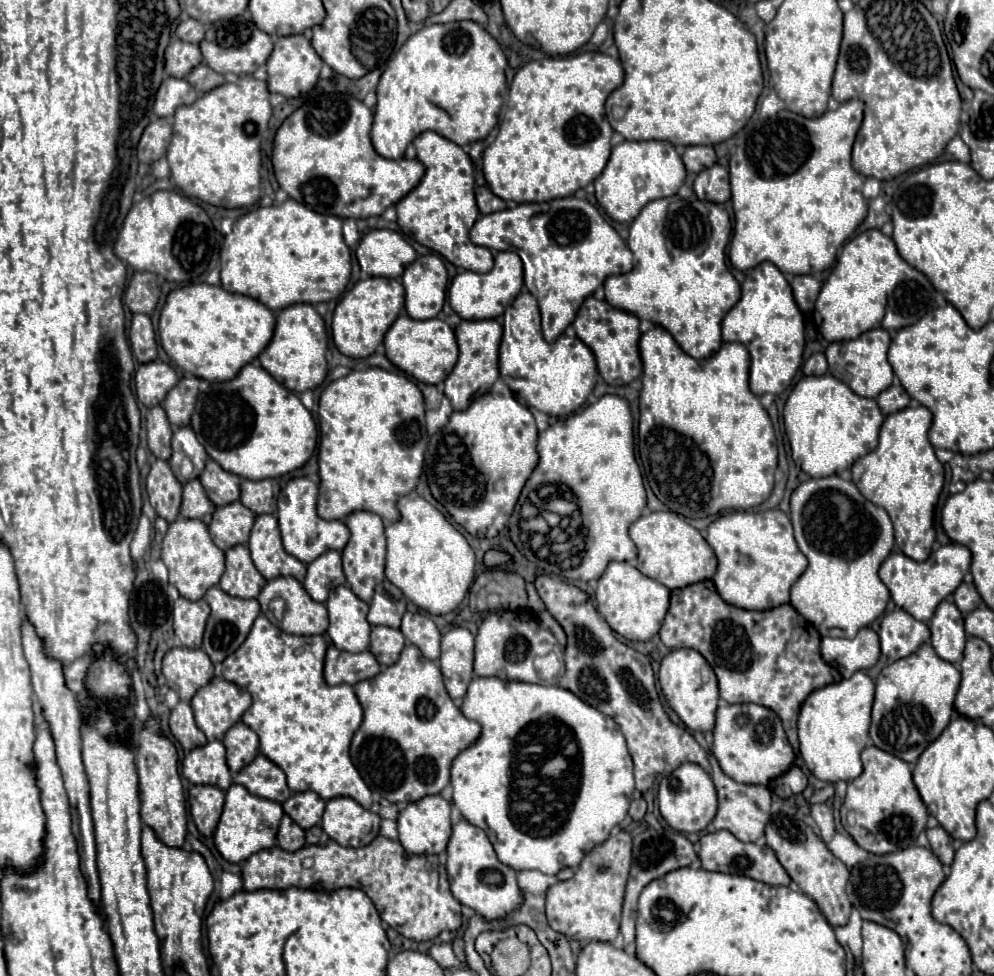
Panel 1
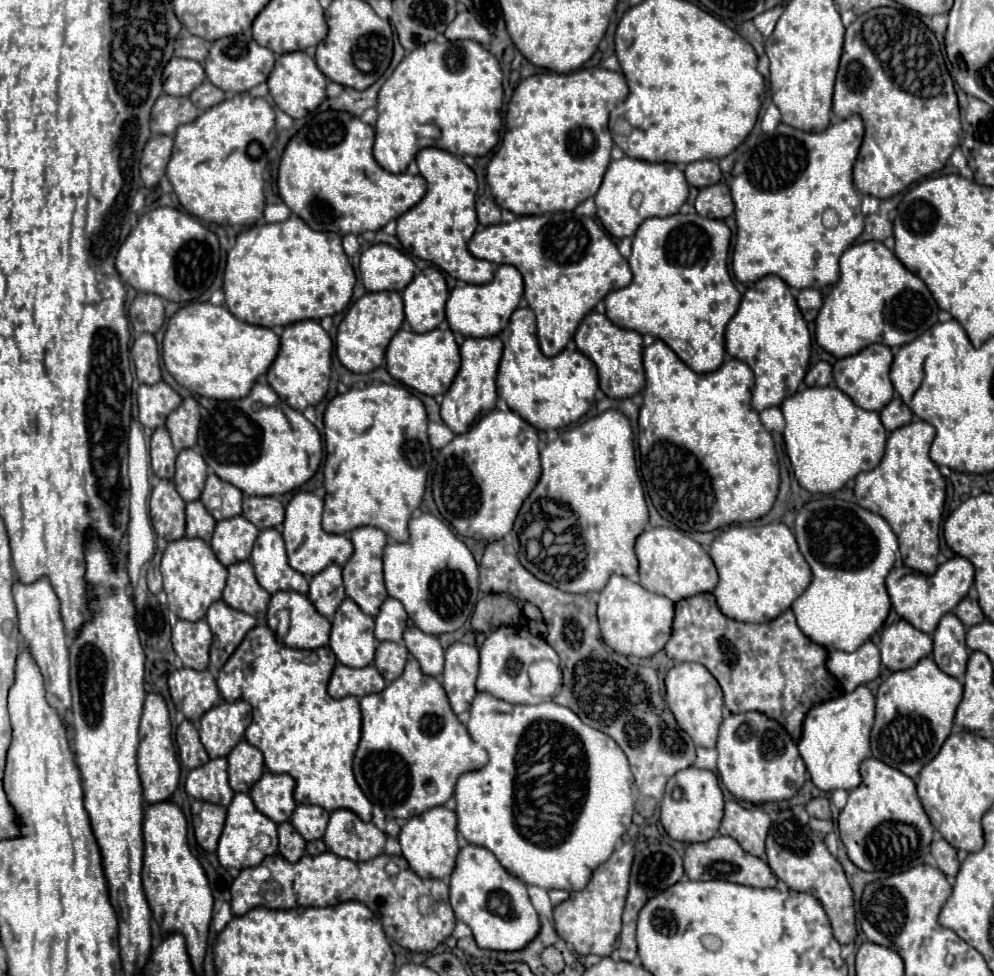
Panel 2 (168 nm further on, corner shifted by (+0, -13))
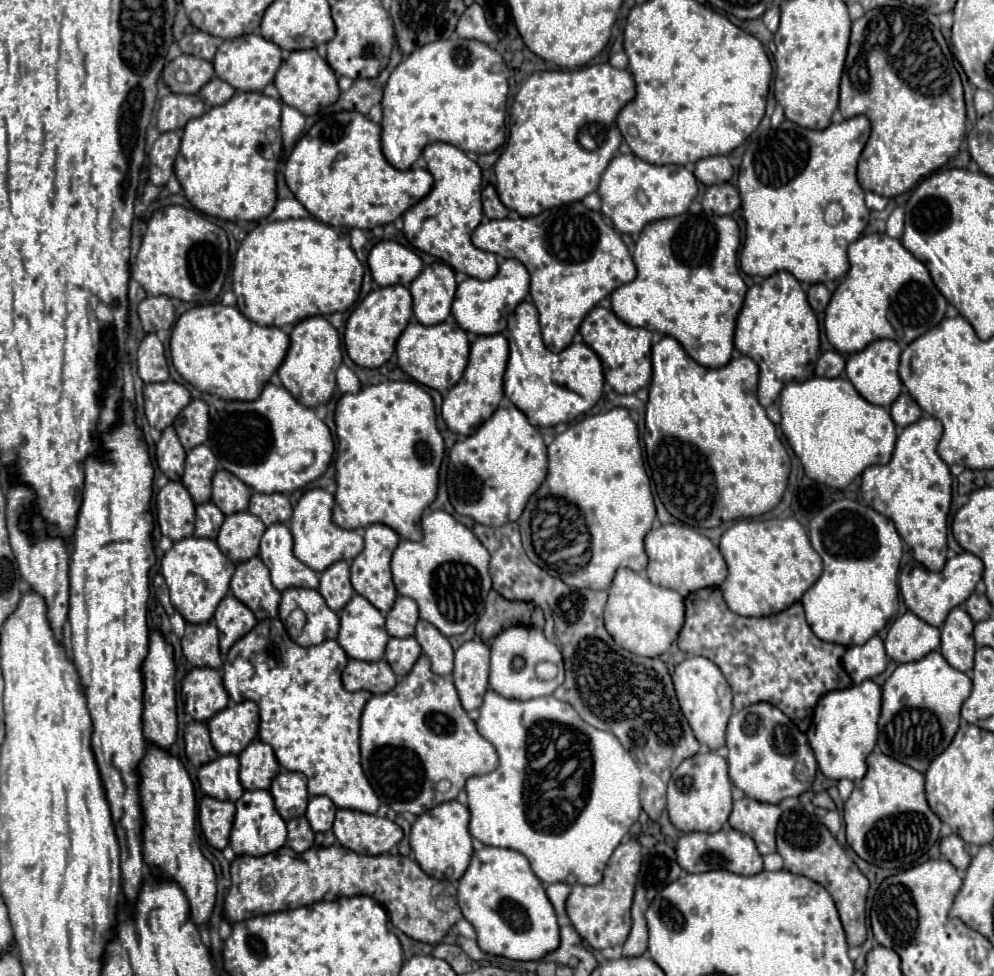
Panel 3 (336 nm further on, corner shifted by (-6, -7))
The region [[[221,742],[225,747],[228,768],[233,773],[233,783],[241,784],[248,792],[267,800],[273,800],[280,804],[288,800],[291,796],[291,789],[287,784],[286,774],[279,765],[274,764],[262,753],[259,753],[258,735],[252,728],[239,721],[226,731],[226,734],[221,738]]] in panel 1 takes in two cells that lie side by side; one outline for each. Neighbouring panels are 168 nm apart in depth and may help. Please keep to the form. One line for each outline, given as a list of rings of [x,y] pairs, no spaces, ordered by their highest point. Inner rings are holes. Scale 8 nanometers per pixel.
[[[242,721],[231,726],[221,738],[221,742],[225,747],[228,768],[233,775],[251,764],[259,754],[258,735]]]
[[[262,753],[251,764],[233,775],[233,783],[241,784],[255,796],[283,804],[291,796],[287,777],[279,765],[268,760]]]

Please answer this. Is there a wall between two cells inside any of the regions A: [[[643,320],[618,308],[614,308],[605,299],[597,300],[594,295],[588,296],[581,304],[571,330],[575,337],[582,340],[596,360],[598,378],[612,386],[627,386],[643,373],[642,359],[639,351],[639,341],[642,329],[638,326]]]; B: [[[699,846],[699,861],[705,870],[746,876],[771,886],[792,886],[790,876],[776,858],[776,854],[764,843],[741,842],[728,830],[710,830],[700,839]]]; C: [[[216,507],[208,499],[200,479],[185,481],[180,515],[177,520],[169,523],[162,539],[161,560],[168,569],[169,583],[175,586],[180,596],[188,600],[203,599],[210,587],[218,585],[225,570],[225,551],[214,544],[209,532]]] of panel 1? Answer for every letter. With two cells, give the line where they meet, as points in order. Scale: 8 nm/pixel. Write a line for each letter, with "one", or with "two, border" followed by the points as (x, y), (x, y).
A: one
B: one
C: two, border (179, 517), (199, 519), (208, 525)

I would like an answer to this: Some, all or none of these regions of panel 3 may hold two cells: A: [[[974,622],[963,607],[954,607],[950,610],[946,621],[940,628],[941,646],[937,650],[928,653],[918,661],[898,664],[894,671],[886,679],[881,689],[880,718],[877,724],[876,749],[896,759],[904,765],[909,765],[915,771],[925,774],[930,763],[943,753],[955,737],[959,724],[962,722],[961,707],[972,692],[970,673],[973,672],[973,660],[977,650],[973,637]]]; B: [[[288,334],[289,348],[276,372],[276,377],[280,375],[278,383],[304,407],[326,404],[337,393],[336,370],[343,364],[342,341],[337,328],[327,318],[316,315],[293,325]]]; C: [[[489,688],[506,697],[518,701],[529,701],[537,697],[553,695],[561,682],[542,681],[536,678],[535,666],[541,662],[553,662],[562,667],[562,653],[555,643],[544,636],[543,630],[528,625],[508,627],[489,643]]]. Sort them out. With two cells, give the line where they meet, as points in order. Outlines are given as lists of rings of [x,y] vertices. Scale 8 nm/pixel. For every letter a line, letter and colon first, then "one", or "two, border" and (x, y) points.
A: two, border (938, 649), (941, 656), (951, 666), (969, 673)
B: one
C: one

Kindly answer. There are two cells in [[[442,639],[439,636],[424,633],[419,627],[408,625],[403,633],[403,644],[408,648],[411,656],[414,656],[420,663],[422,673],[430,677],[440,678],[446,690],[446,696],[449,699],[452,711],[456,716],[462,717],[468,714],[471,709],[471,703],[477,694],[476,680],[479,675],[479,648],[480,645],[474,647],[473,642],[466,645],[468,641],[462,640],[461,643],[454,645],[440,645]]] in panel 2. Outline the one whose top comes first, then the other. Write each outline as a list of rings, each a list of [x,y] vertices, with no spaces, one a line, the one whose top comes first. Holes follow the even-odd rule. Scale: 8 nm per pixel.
[[[408,625],[407,629],[403,633],[403,644],[408,648],[408,652],[411,656],[414,656],[420,663],[422,673],[429,675],[430,677],[440,678],[444,672],[445,666],[445,645],[440,645],[442,639],[439,636],[430,635],[424,633],[419,627]]]
[[[468,641],[446,645],[445,666],[441,674],[444,690],[449,699],[452,711],[456,716],[462,717],[468,714],[471,703],[477,694],[476,680],[479,675],[479,648],[474,647],[473,642]]]

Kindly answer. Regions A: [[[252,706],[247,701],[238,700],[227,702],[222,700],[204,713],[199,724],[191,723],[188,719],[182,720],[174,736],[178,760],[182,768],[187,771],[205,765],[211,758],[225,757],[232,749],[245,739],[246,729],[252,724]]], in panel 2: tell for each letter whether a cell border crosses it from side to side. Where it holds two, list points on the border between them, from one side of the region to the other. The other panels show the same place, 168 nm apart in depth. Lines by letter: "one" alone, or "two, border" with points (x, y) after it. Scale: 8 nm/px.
A: two, border (198, 725), (200, 742), (210, 758)

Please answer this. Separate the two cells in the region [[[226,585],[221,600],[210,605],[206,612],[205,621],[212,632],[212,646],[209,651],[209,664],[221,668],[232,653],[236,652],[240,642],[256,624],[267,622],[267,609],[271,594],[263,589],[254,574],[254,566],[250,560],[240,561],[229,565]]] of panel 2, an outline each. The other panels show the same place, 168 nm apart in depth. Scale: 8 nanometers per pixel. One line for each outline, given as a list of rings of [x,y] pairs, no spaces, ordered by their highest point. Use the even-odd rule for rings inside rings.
[[[251,561],[229,565],[227,571],[227,581],[221,600],[242,613],[252,615],[259,624],[265,624],[271,594],[258,583]]]
[[[224,600],[210,605],[205,621],[213,635],[209,664],[215,668],[224,666],[246,634],[258,624],[255,617],[230,607]]]

